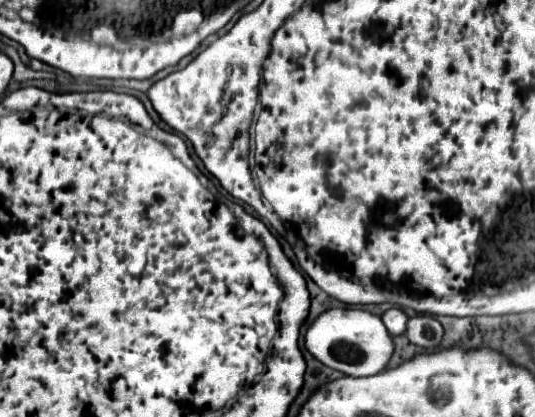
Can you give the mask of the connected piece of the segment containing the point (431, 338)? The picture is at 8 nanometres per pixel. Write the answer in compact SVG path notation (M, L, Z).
M413 316L407 322L407 338L417 346L435 348L443 338L443 326L431 316Z

